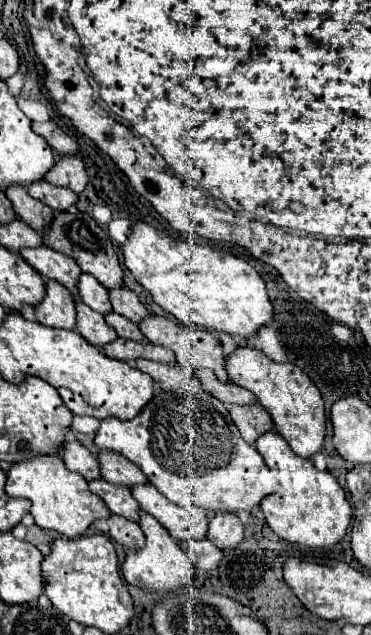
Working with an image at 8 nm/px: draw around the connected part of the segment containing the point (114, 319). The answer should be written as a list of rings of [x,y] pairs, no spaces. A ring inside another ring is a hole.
[[[110,312],[106,314],[106,322],[118,332],[120,338],[126,338],[126,340],[136,340],[136,342],[142,342],[144,340],[144,334],[140,332],[140,328],[136,324],[132,324],[130,320],[122,318],[120,314],[116,312]]]

